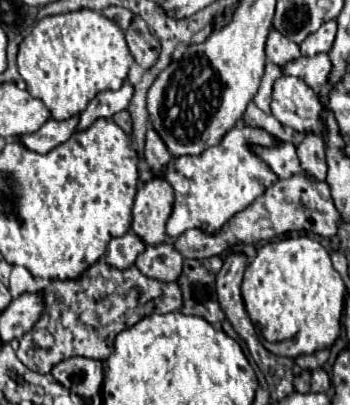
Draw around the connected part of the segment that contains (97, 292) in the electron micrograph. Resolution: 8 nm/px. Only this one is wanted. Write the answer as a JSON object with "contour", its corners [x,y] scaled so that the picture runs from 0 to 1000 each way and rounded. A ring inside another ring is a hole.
{"contour":[[[291,640],[257,654],[229,684],[189,694],[149,694],[126,714],[126,773],[109,798],[57,837],[46,867],[51,886],[109,921],[143,921],[143,911],[211,877],[297,891],[320,872],[326,832],[389,802],[400,788],[434,773],[486,773],[520,763],[520,728],[503,699],[457,699],[423,689],[389,659],[366,669],[320,669]]]}

